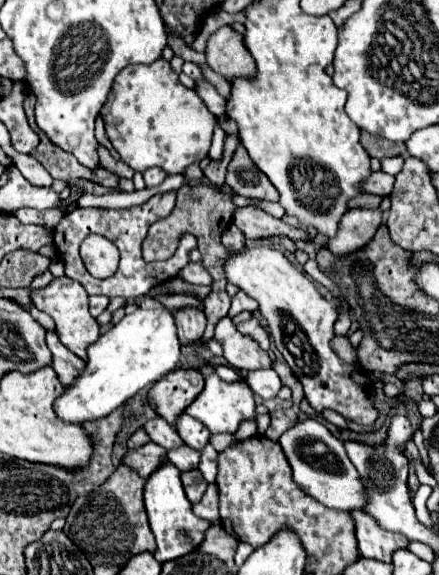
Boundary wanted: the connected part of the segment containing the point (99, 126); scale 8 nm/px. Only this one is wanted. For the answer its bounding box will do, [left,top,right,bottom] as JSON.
[96,116,120,160]

